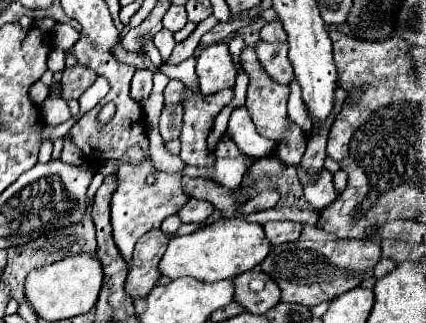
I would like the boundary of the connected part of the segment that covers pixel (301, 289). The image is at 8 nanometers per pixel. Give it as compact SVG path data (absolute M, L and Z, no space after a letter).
M333 239L325 243L293 241L273 247L269 257L261 263L261 269L273 281L277 281L283 303L301 303L313 307L321 301L335 299L351 291L363 279L371 277L379 257L381 247L371 239Z

